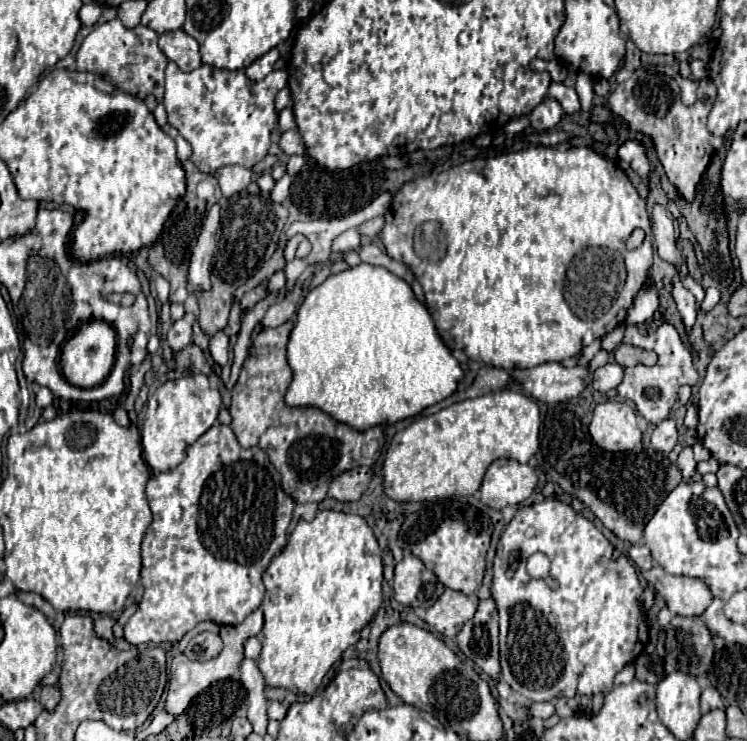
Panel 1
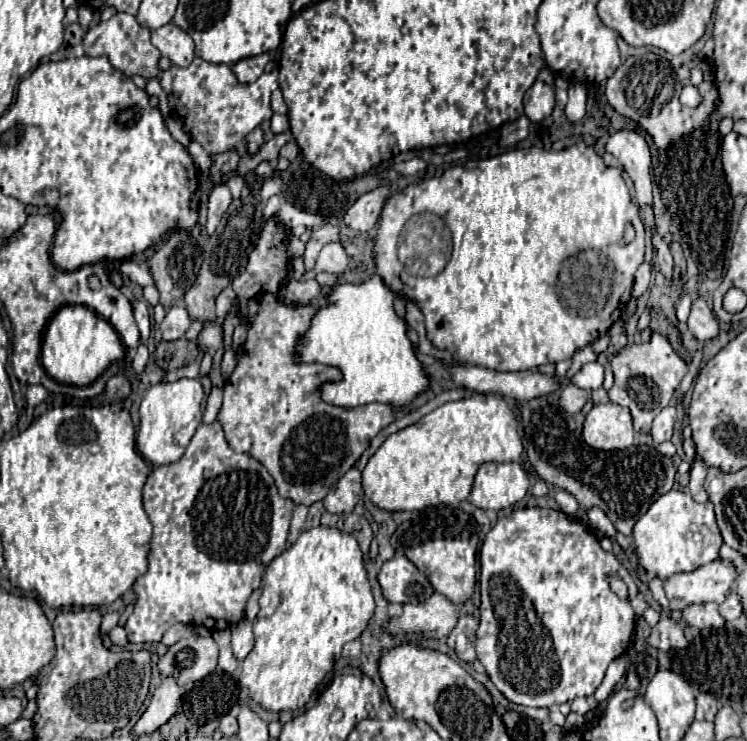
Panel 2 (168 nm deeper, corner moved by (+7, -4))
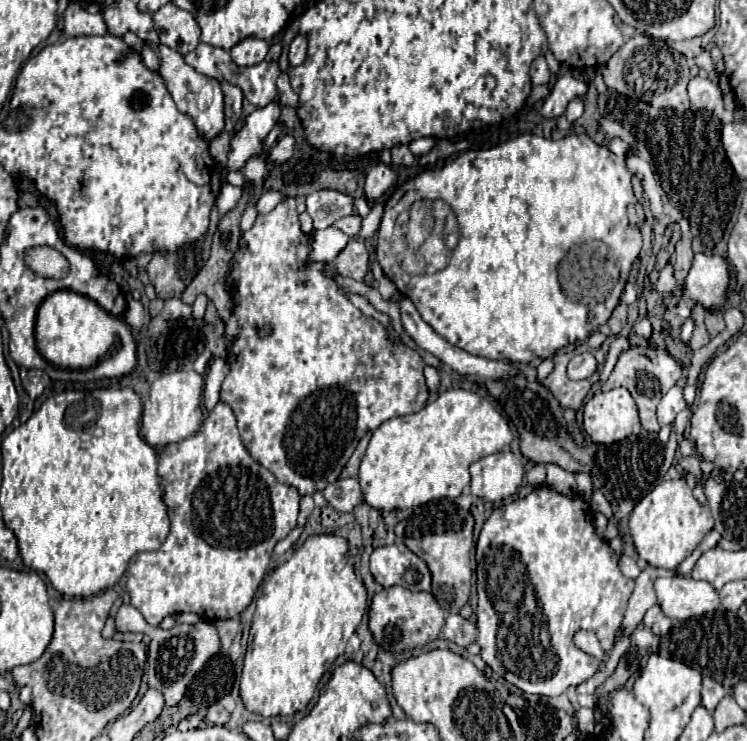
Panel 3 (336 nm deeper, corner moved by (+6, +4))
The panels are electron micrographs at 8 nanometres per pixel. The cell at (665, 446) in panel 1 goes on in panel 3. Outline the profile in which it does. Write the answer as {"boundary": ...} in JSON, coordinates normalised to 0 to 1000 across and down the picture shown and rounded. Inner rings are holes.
{"boundary":[[[910,521],[897,524],[897,526],[889,532],[889,537],[886,537],[884,548],[881,548],[884,575],[900,572],[902,564],[905,564],[905,559],[908,559],[910,553],[916,553],[916,551],[918,551],[918,543],[916,543],[916,534],[913,534],[913,524],[910,524]]]}

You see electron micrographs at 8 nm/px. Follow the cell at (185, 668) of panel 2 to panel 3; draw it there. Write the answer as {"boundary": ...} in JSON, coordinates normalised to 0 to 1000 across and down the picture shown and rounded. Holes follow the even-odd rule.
{"boundary":[[[268,837],[260,845],[254,845],[254,842],[236,842],[228,850],[203,848],[201,861],[203,861],[203,866],[198,872],[198,896],[195,896],[198,926],[209,928],[209,931],[214,931],[220,937],[222,953],[233,953],[233,950],[238,950],[244,945],[244,939],[249,934],[249,926],[260,915],[260,910],[286,883],[295,880],[295,861],[292,861],[289,845],[286,845],[286,839]]]}

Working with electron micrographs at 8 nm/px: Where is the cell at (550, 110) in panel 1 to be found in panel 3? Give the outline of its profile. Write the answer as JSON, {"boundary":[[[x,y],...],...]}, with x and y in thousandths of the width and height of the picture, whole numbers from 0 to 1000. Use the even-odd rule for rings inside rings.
{"boundary":[[[720,76],[715,84],[712,84],[712,92],[710,92],[710,108],[712,108],[712,116],[726,116],[726,113],[734,113],[739,105],[734,89],[731,89],[731,81],[728,76]]]}

